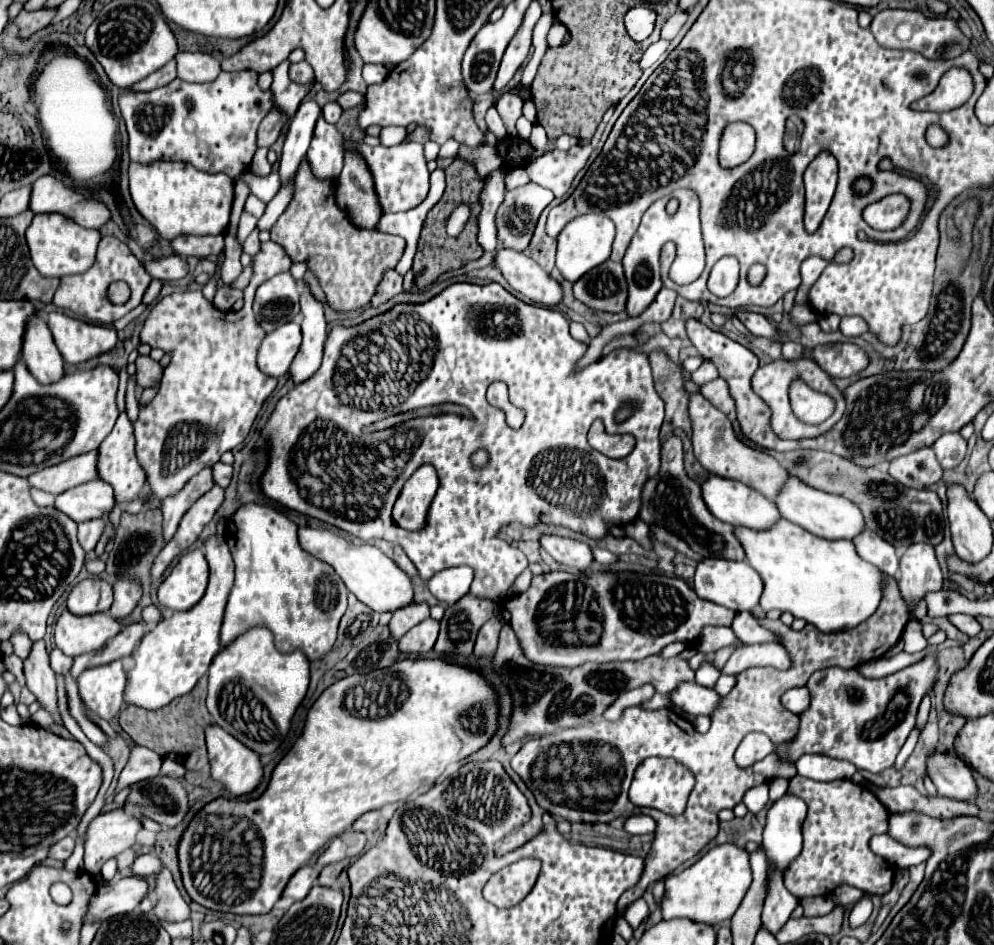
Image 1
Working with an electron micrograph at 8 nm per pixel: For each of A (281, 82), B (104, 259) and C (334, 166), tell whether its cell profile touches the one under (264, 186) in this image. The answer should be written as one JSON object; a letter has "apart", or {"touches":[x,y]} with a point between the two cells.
{"A":"apart","B":"apart","C":"apart"}

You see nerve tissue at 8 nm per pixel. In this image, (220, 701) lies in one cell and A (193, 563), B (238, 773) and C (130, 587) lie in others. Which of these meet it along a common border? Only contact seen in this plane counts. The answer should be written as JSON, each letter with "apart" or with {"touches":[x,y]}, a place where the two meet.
{"A":"apart","B":{"touches":[238,740]},"C":"apart"}

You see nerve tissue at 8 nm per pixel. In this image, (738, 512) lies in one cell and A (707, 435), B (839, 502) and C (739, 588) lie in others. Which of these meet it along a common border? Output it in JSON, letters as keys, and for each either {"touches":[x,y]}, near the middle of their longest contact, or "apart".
{"A":{"touches":[743,483]},"B":{"touches":[777,509]},"C":"apart"}

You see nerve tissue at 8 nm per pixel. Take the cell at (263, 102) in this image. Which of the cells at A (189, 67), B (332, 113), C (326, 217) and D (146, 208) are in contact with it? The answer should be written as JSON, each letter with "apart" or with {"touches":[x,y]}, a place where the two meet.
{"A":{"touches":[199,82]},"B":"apart","C":"apart","D":{"touches":[187,162]}}

